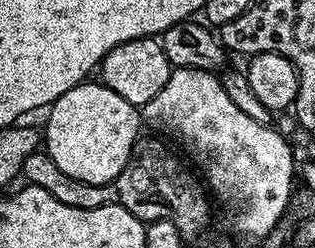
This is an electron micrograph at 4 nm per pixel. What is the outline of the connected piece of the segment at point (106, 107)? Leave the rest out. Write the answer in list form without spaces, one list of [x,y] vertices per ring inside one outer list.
[[[83,83],[64,91],[60,99],[49,106],[46,117],[46,145],[44,152],[72,179],[103,185],[114,181],[130,158],[135,141],[140,136],[140,113],[116,91],[101,83]]]

